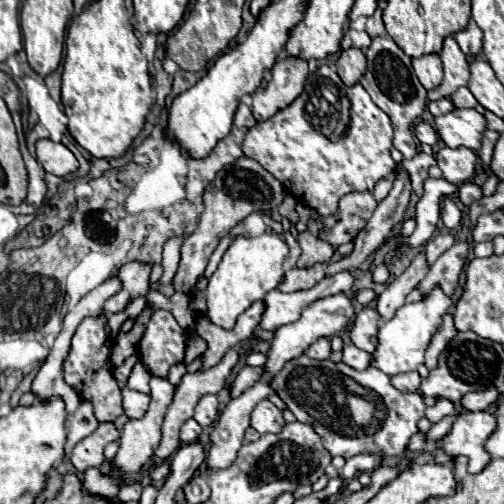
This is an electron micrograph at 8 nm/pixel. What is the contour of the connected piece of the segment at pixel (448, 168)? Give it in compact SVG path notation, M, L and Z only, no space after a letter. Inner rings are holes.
M440 148L436 152L436 162L444 174L444 178L456 186L468 182L474 178L476 174L476 162L478 162L478 156L474 150L470 148Z

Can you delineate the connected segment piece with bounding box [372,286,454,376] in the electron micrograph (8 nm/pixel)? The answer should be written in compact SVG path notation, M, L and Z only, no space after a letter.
M434 286L426 300L404 304L402 308L398 308L394 318L384 322L378 330L378 348L374 352L372 366L376 366L388 376L396 376L402 372L416 370L420 364L424 364L424 352L430 344L430 338L440 330L442 316L450 310L452 304L454 304L452 298L446 296L440 286Z

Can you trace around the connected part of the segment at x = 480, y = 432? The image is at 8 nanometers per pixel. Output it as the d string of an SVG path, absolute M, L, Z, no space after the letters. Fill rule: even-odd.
M466 412L460 414L454 422L448 436L444 436L438 442L438 448L442 448L450 456L468 456L470 460L470 472L478 474L482 472L488 462L490 454L486 452L486 440L496 430L496 416L490 412Z

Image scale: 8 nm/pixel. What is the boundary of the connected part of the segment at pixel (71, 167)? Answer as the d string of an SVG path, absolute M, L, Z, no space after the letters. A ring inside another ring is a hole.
M52 140L36 142L36 158L46 172L56 176L68 176L78 168L76 156L64 144L56 144Z

